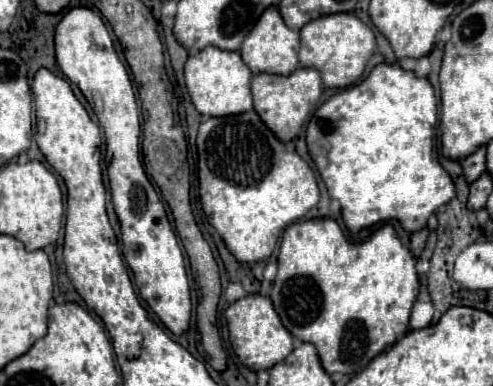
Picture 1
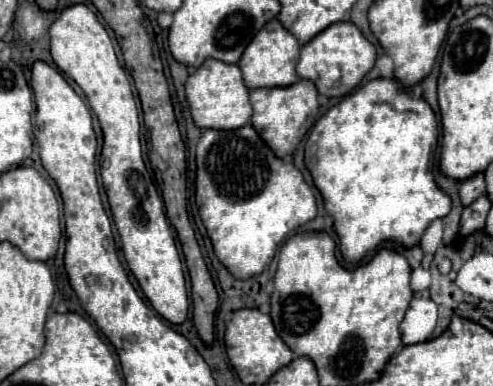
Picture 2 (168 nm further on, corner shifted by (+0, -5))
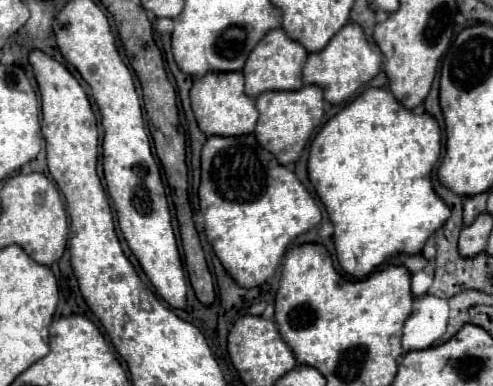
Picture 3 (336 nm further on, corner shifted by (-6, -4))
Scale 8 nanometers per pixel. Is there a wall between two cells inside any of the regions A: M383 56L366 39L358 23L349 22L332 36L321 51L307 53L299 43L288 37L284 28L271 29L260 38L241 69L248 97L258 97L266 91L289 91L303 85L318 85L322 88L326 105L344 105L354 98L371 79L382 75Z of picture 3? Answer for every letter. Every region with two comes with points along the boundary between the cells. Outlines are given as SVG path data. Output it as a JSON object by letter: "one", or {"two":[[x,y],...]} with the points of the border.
{"A":{"two":[[308,53],[301,71],[302,81],[305,84]]}}

